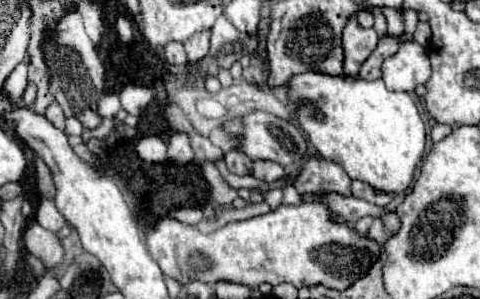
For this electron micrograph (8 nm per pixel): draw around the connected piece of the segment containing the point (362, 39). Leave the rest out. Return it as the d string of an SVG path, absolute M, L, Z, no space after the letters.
M352 16L342 34L342 48L344 48L344 74L356 76L360 66L368 60L368 56L376 50L378 36L374 28L360 28L356 16Z

